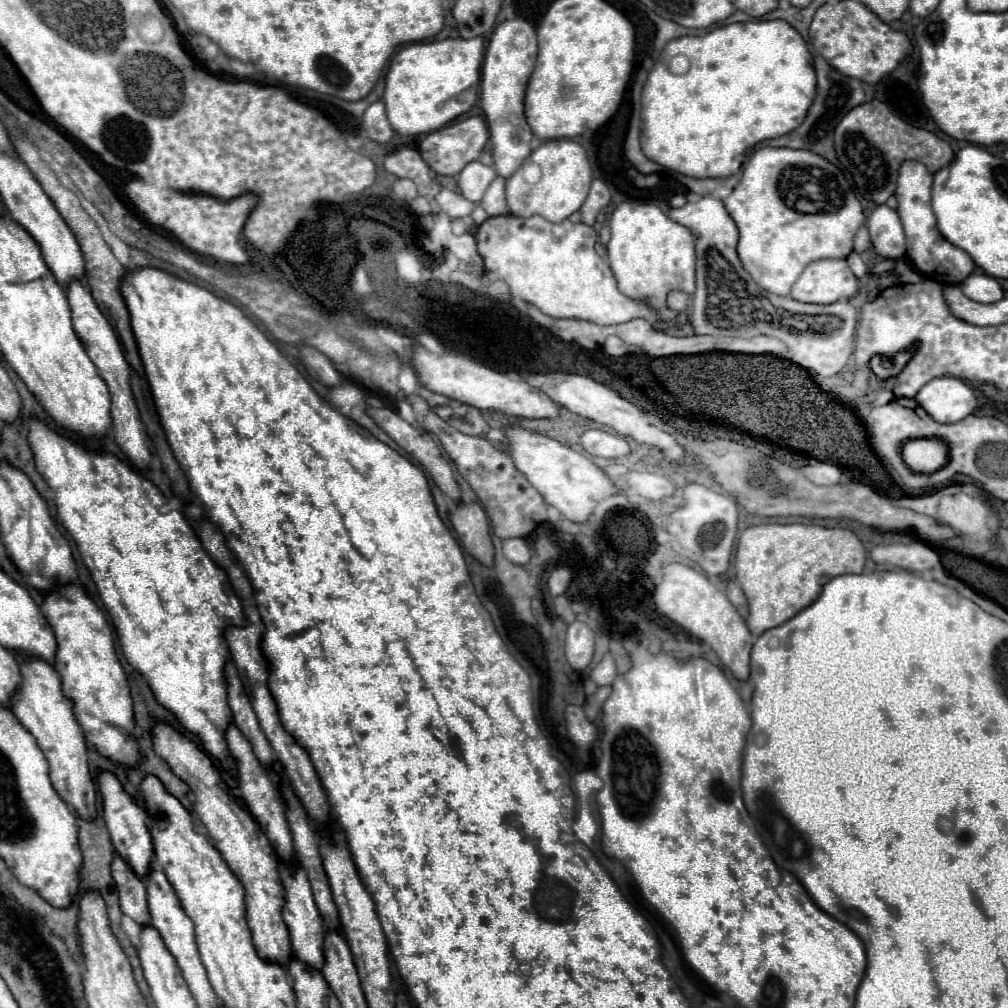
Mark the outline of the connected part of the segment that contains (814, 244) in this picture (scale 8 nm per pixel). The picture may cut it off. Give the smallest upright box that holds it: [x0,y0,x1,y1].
[724,147,866,297]

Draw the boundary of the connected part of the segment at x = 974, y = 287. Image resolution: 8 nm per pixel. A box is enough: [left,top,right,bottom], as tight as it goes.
[962,273,1004,303]

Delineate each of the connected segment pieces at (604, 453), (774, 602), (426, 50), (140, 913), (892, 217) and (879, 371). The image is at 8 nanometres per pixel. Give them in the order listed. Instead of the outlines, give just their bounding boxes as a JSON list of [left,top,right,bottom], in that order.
[[582,429,630,459],[734,523,866,637],[382,37,484,135],[112,857,150,927],[866,205,906,259],[870,349,914,380]]

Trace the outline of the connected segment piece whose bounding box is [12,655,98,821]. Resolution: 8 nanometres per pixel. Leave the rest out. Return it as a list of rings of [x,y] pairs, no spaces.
[[[16,655],[22,671],[22,683],[12,699],[12,713],[34,735],[38,747],[50,763],[50,781],[60,799],[82,817],[96,821],[96,785],[88,769],[88,747],[82,729],[74,717],[74,703],[62,693],[60,675],[46,661],[28,661],[24,655]]]

